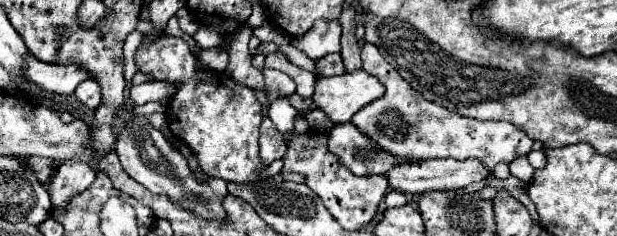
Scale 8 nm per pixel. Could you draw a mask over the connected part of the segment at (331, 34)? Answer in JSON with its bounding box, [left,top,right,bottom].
[291,20,341,60]

